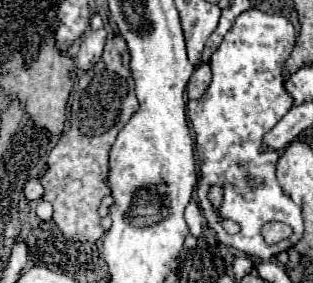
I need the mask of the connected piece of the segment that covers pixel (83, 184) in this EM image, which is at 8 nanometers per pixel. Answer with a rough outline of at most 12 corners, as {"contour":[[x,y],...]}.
{"contour":[[127,45],[79,79],[39,179],[63,235],[101,239],[109,149],[137,107]]}

